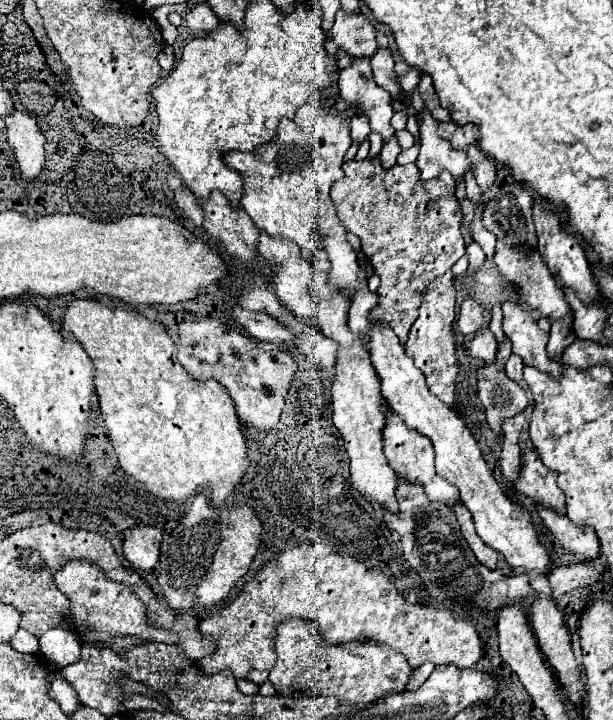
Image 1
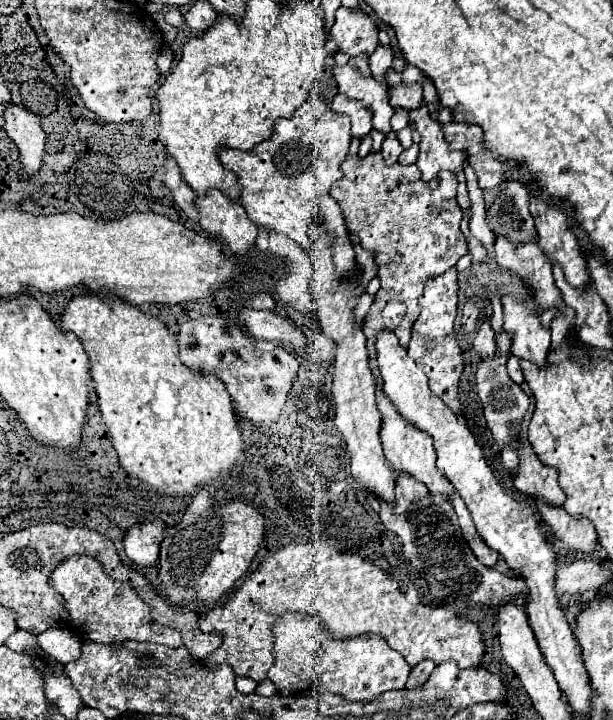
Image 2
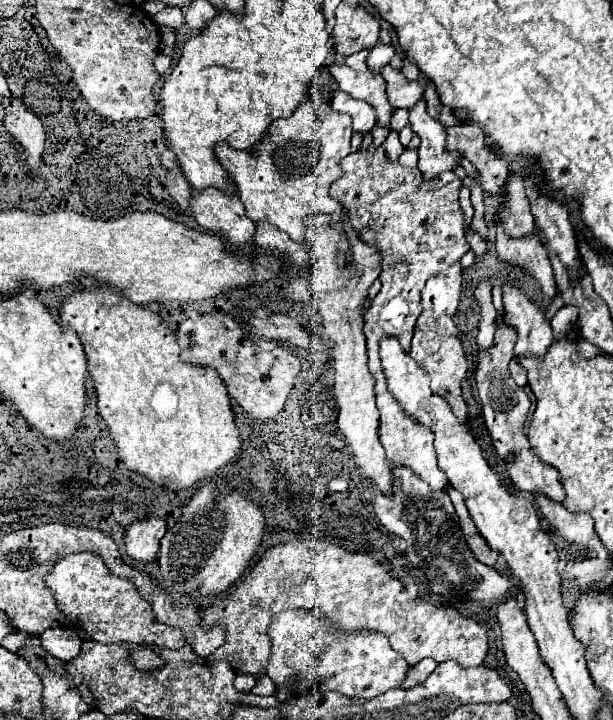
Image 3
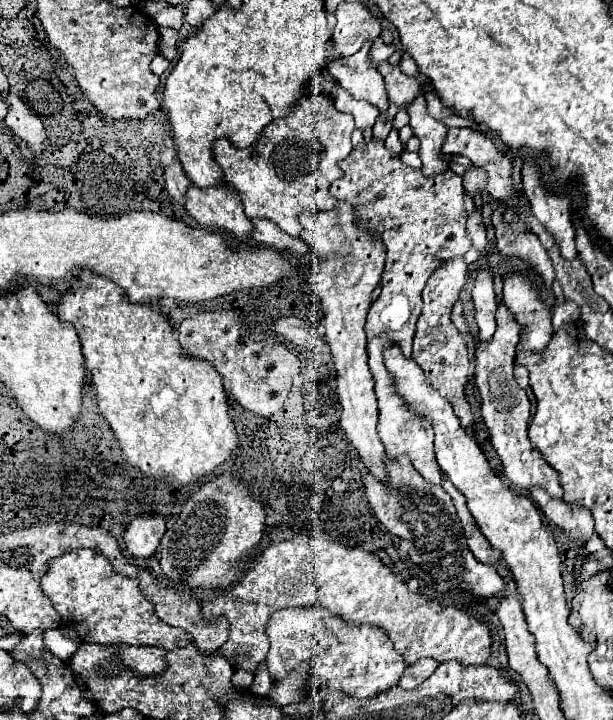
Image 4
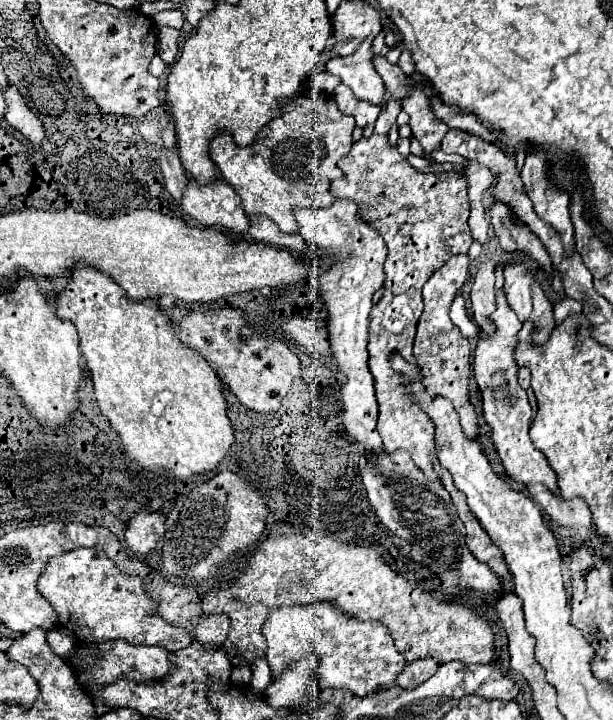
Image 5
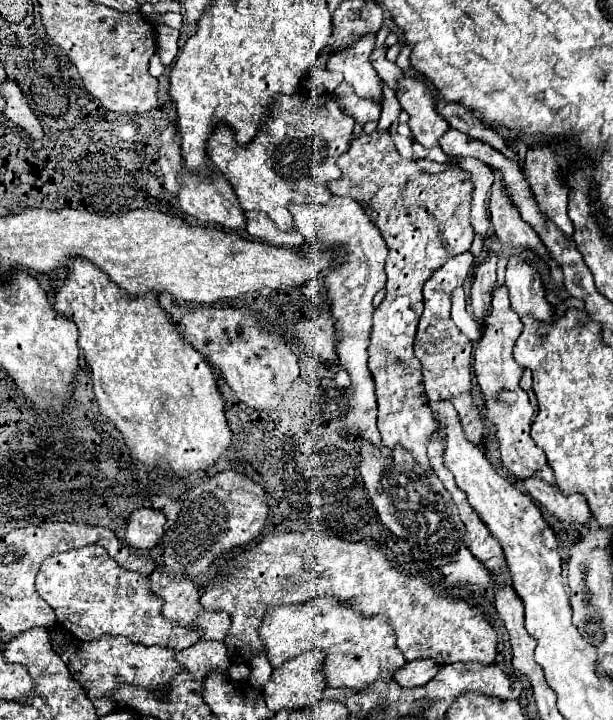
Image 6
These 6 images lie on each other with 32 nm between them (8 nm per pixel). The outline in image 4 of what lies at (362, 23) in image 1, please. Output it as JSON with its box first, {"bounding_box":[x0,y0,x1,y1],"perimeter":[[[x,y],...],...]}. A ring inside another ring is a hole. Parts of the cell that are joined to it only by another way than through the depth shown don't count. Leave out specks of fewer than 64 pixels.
{"bounding_box":[332,2,380,56],"perimeter":[[[342,2],[336,8],[336,20],[332,42],[338,56],[352,56],[366,42],[374,44],[380,36],[380,20],[360,2]]]}

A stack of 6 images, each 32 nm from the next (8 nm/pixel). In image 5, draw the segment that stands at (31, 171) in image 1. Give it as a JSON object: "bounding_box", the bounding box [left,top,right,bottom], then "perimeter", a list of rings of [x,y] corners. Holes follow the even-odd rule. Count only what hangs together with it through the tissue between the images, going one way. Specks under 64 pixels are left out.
{"bounding_box":[4,86,44,148],"perimeter":[[[8,86],[4,90],[4,98],[6,98],[6,122],[18,130],[34,148],[40,148],[42,140],[44,140],[44,126],[38,120],[38,116],[28,108],[26,100],[18,94],[18,90],[14,86]]]}

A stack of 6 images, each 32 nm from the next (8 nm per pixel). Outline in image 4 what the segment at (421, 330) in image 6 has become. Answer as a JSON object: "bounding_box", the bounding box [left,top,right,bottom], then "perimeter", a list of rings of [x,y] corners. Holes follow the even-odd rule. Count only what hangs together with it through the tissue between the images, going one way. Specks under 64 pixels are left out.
{"bounding_box":[412,258,474,428],"perimeter":[[[456,258],[456,260],[448,262],[446,268],[436,270],[430,276],[430,280],[426,282],[426,286],[422,290],[424,308],[422,308],[422,314],[420,314],[418,324],[416,324],[412,358],[426,372],[428,384],[432,388],[436,388],[452,404],[452,408],[454,408],[456,416],[460,418],[460,422],[464,424],[464,428],[470,428],[474,418],[470,412],[470,404],[464,398],[464,384],[468,382],[468,374],[470,374],[468,348],[466,348],[464,336],[458,332],[458,328],[450,320],[452,308],[458,302],[460,290],[462,290],[464,280],[466,280],[466,270],[468,270],[468,266],[464,264],[464,260]]]}

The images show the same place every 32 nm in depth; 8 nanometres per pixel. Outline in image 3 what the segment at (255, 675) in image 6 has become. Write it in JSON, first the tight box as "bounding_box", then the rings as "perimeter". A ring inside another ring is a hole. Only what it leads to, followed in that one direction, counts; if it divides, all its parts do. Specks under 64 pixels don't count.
{"bounding_box":[252,676,276,694],"perimeter":[[[262,676],[262,678],[256,682],[256,686],[254,686],[252,692],[254,692],[254,694],[274,694],[274,692],[276,692],[276,686],[274,686],[274,682],[272,682],[268,676]]]}

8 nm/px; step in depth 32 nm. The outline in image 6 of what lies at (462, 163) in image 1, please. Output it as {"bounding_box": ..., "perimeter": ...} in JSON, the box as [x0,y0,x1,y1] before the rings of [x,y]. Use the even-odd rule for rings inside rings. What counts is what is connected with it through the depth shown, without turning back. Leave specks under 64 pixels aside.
{"bounding_box":[398,76,448,148],"perimeter":[[[404,76],[398,82],[398,100],[402,110],[410,114],[410,130],[424,148],[430,148],[432,144],[438,144],[444,132],[448,132],[448,124],[442,116],[438,116],[434,108],[434,96],[414,76]]]}

